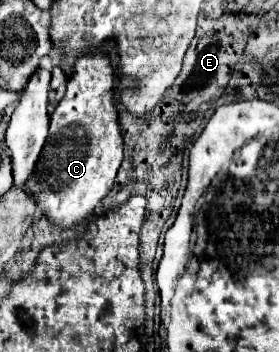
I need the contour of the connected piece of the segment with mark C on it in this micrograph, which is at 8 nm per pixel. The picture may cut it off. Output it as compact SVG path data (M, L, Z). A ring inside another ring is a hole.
M88 52L74 64L66 94L50 118L50 136L36 176L28 182L28 192L40 200L40 210L62 230L74 228L94 212L98 202L112 190L122 162L122 130L114 98L114 68L108 54Z

